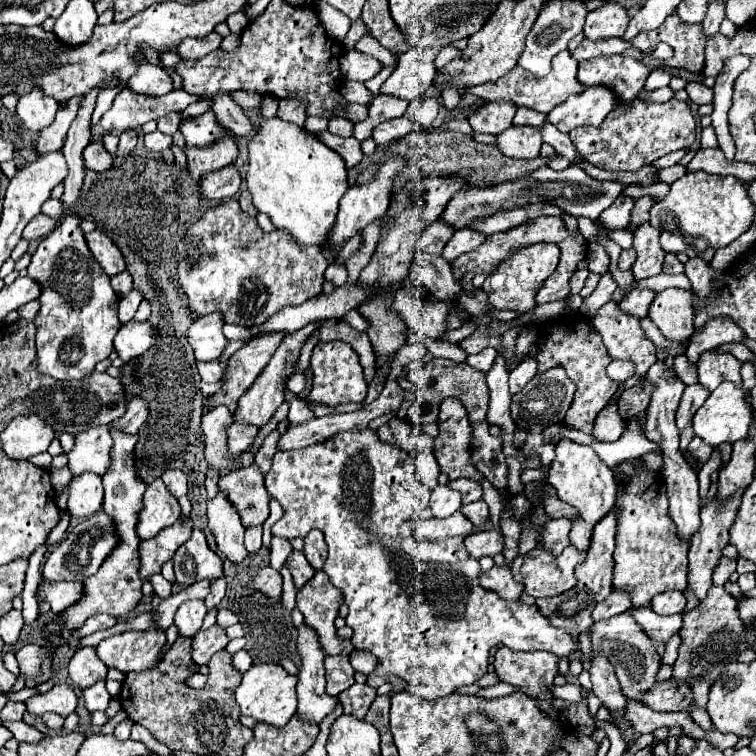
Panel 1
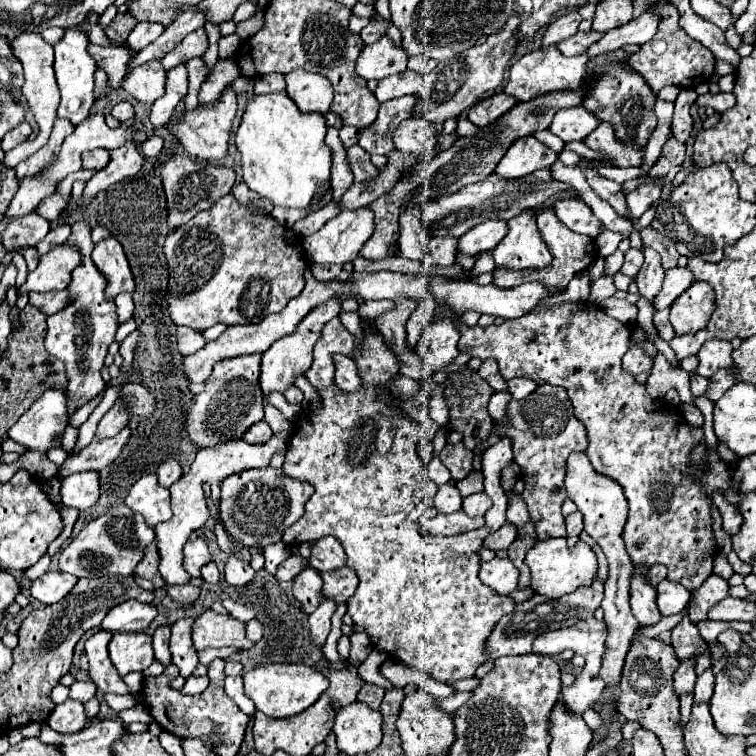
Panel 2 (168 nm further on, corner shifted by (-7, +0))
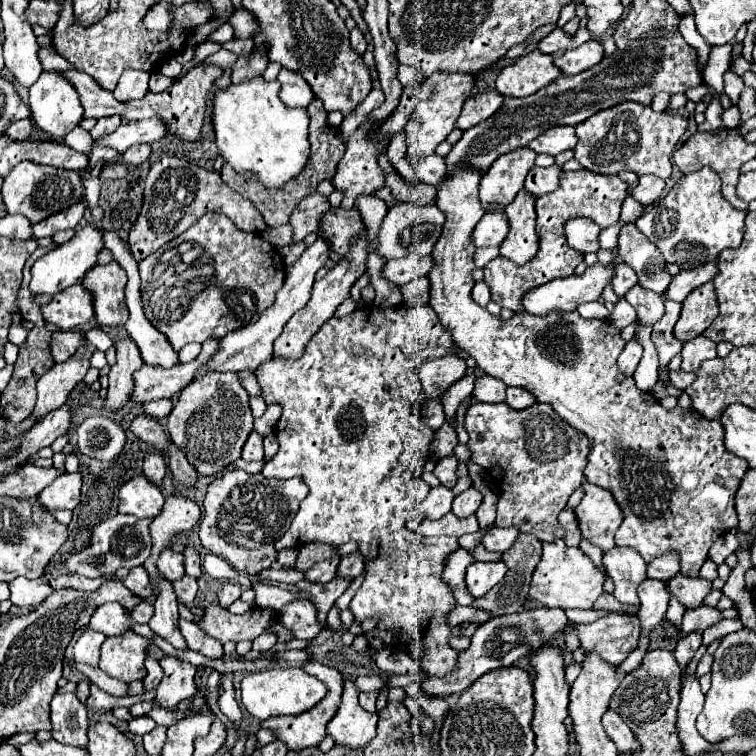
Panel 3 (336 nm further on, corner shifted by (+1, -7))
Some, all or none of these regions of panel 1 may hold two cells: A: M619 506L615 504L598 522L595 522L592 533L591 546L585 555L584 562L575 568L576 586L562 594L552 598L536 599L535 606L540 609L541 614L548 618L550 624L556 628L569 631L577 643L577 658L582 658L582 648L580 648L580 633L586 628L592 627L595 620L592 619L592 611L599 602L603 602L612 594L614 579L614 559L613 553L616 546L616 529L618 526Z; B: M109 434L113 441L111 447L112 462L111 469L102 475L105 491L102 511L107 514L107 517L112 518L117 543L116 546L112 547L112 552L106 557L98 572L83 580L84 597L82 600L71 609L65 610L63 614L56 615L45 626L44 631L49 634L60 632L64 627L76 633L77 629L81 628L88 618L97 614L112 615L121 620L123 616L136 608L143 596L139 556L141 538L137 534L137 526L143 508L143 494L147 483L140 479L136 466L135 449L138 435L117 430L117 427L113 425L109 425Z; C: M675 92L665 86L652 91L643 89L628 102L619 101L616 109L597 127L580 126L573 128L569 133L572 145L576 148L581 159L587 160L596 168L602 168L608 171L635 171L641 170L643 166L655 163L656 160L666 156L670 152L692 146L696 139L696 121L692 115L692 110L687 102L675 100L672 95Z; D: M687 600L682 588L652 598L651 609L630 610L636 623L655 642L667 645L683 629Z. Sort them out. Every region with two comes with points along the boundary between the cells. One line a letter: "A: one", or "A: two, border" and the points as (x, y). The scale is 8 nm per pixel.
A: one
B: one
C: two, border (637, 96), (640, 100), (654, 103), (672, 99)
D: two, border (651, 609), (664, 615), (682, 613)

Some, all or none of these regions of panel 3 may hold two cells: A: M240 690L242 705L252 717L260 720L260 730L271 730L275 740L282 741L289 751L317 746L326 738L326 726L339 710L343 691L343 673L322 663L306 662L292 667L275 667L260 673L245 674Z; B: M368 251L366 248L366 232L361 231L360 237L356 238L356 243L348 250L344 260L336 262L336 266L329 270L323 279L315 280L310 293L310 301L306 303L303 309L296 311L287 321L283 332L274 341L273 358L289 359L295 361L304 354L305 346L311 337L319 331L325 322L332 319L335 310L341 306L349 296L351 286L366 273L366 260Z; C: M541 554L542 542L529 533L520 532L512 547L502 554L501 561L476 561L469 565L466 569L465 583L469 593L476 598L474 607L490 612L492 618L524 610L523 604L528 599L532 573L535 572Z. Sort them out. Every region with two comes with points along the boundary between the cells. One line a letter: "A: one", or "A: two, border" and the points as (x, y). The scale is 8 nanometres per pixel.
A: two, border (302, 666), (325, 685), (324, 697), (298, 714), (278, 715), (260, 720)
B: one
C: two, border (502, 560), (507, 569), (503, 578), (484, 594), (476, 598)

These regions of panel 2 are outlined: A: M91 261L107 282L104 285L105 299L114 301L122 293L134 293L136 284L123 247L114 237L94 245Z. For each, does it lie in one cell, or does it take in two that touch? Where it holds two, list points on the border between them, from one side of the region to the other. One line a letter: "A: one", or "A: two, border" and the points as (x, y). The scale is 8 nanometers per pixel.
A: one

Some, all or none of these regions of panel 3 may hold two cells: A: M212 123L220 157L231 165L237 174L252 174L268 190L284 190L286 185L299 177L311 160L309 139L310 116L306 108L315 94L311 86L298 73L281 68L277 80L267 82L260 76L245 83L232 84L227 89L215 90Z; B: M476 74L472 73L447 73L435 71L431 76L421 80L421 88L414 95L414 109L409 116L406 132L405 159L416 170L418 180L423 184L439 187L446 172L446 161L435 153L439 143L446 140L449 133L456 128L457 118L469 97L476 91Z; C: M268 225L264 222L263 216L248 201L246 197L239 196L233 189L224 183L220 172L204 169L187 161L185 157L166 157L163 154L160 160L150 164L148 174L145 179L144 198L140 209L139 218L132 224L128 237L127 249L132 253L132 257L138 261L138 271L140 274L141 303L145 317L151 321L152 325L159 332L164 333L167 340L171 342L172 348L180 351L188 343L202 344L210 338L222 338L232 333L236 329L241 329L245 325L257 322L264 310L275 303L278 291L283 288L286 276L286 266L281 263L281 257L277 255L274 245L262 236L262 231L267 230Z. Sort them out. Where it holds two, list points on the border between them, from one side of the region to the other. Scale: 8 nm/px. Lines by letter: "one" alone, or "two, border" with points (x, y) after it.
A: two, border (278, 79), (278, 96), (289, 107), (298, 106), (305, 108)
B: two, border (407, 151), (410, 155), (414, 156), (425, 156), (434, 152)
C: two, border (260, 233), (243, 230), (227, 216), (213, 210), (203, 214), (157, 250), (138, 261)

